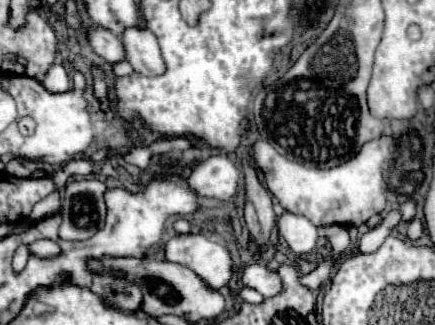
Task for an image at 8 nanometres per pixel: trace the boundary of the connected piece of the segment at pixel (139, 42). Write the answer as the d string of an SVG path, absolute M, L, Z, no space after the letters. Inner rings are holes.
M125 29L121 39L127 51L127 61L137 73L145 77L157 77L165 73L165 61L161 57L159 43L149 29Z

